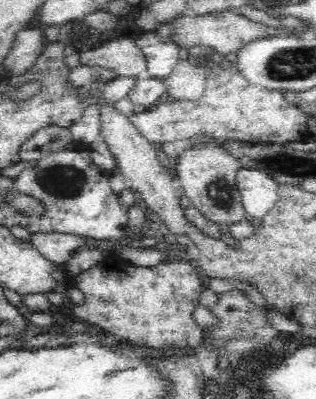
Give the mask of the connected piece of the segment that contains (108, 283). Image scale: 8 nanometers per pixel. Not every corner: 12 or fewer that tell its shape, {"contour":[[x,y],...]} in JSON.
{"contour":[[114,255],[74,282],[70,315],[147,349],[204,341],[190,261]]}

